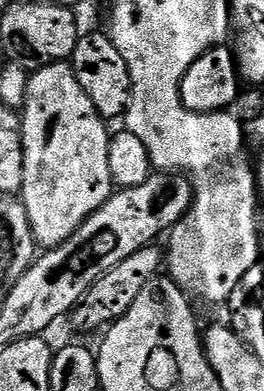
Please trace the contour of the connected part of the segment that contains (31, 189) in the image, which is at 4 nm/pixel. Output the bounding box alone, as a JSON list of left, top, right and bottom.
[22,63,114,250]

